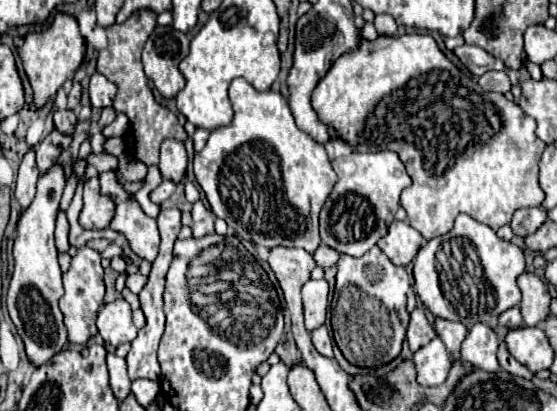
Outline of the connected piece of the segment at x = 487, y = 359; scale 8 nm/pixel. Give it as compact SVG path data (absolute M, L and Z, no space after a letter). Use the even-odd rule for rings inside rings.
M476 323L468 337L462 343L462 359L482 371L498 371L500 363L496 359L496 351L498 351L498 337L496 333L484 325L484 323Z

